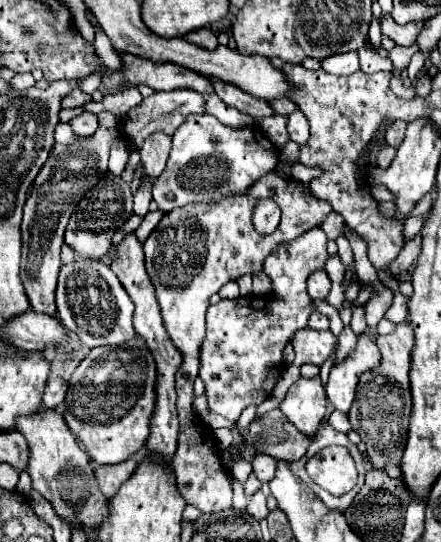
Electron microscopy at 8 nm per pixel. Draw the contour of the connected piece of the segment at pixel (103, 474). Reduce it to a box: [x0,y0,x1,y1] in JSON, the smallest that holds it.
[97,457,139,499]

